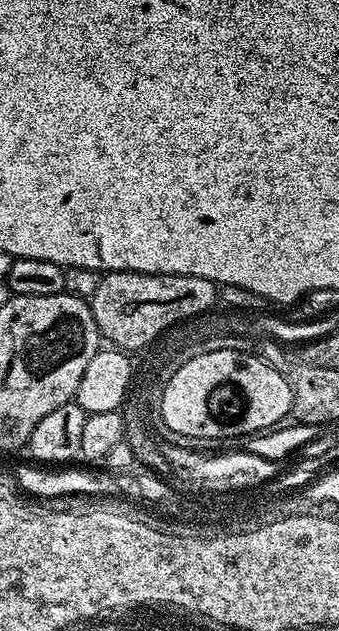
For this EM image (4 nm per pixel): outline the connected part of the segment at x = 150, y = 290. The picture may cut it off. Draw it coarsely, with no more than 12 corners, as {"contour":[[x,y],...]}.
{"contour":[[108,272],[89,299],[123,350],[217,304],[192,276]]}

